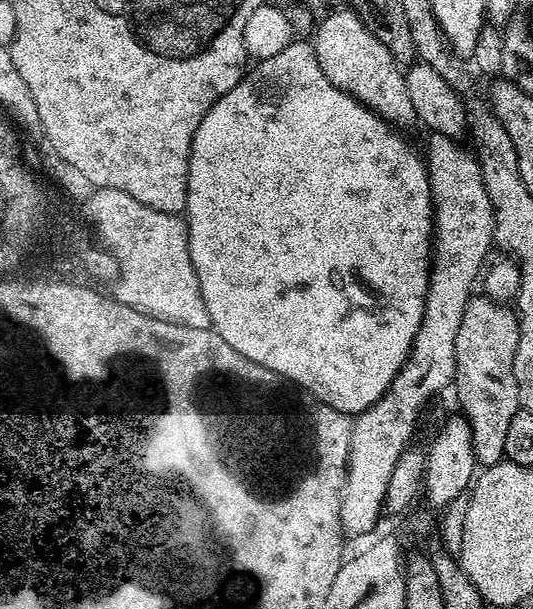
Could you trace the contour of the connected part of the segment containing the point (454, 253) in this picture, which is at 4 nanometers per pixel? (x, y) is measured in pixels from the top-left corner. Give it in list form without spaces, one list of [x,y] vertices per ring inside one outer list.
[[[438,133],[431,137],[428,154],[426,150],[426,165],[432,179],[434,245],[424,315],[408,359],[397,372],[391,388],[369,410],[355,415],[352,423],[354,461],[348,467],[344,506],[340,509],[344,533],[348,536],[368,534],[379,524],[384,502],[386,506],[390,498],[392,477],[416,434],[420,413],[439,390],[447,386],[449,389],[455,383],[454,340],[458,336],[458,324],[462,324],[466,304],[474,296],[472,285],[475,282],[477,285],[489,261],[488,249],[494,246],[496,213],[492,211],[492,201],[486,192],[479,157],[459,146],[461,143],[455,138]]]

